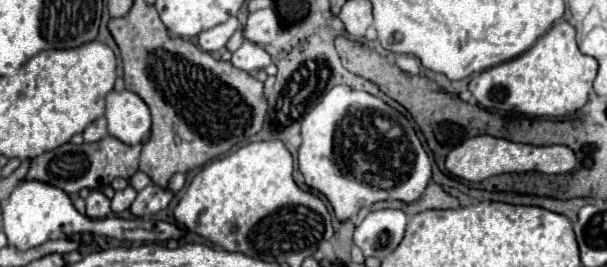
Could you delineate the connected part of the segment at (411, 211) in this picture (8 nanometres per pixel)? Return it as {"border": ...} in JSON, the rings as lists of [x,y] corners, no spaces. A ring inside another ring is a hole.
{"border":[[[430,182],[428,188],[424,190],[424,194],[412,202],[412,204],[404,204],[404,202],[376,202],[372,206],[372,210],[382,210],[382,208],[400,208],[402,212],[406,212],[408,216],[414,216],[418,212],[424,210],[432,210],[432,208],[458,208],[458,200],[452,198],[450,194],[446,194],[442,190],[442,186],[438,186],[436,182]]]}

